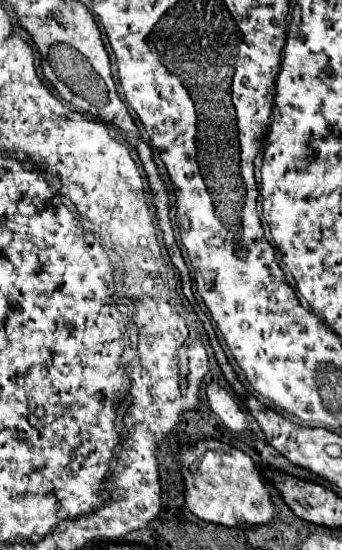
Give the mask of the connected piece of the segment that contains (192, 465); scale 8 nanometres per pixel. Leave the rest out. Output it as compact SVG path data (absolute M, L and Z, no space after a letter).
M204 439L180 451L182 477L186 485L186 505L202 521L226 527L268 525L274 519L274 505L268 491L268 479L260 473L252 457L226 443Z

